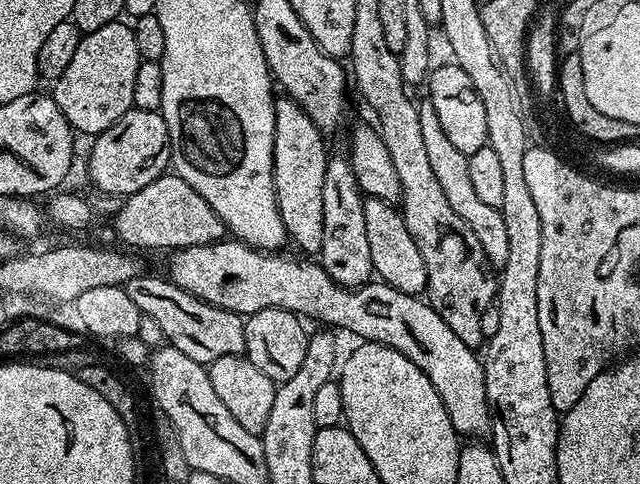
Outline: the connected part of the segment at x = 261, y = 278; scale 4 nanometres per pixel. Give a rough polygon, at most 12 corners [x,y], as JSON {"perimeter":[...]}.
{"perimeter":[[225,239],[175,250],[182,291],[285,309],[406,355],[461,438],[491,430],[483,360],[423,296],[334,283]]}

